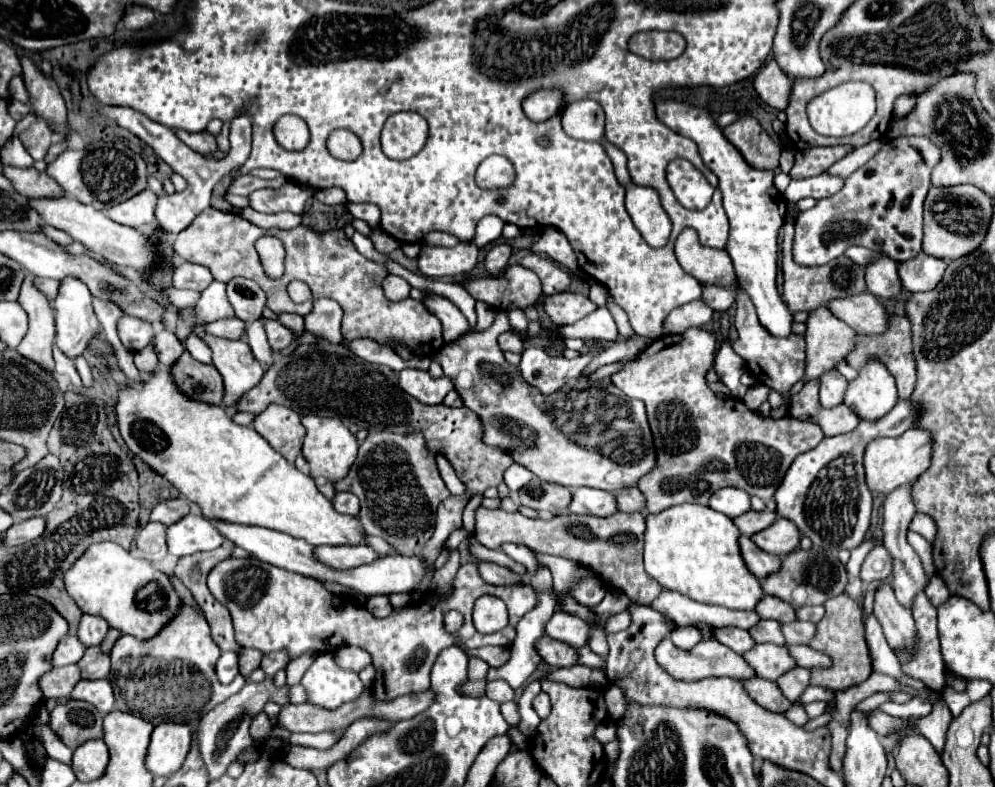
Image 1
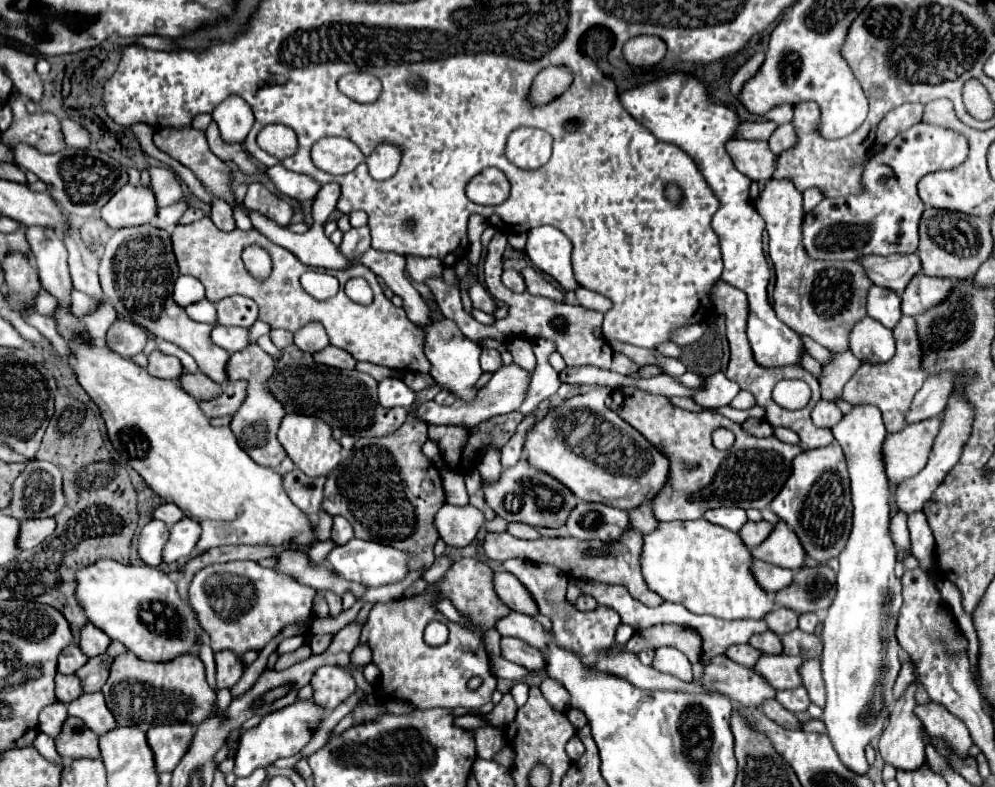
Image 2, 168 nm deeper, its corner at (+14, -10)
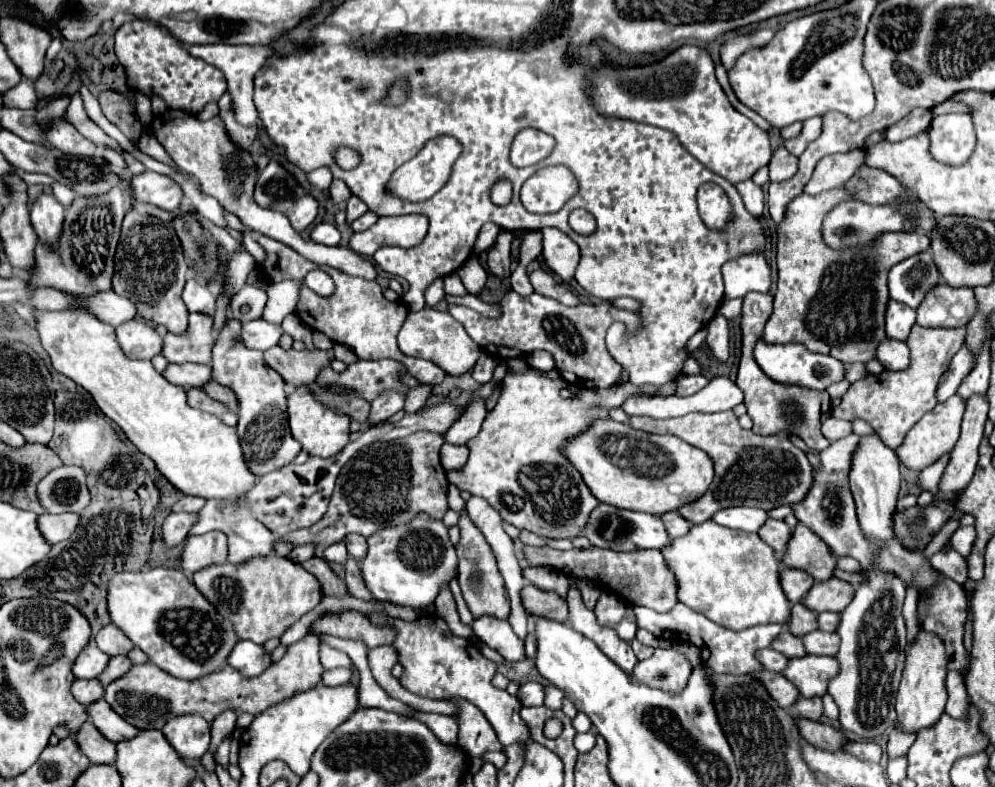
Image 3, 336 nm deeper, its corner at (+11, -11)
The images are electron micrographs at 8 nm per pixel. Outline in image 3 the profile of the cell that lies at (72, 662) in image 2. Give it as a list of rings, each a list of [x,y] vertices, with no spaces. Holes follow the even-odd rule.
[[[96,634],[91,635],[88,645],[76,658],[76,666],[74,666],[76,678],[98,678],[108,664],[110,657],[99,650],[95,636]]]

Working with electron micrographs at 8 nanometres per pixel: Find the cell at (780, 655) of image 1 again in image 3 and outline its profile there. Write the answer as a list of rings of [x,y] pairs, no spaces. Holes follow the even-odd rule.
[[[808,654],[802,658],[792,658],[788,668],[784,670],[784,676],[798,686],[804,698],[812,698],[824,696],[828,692],[828,680],[832,680],[836,672],[840,672],[840,664],[836,664],[836,658]]]

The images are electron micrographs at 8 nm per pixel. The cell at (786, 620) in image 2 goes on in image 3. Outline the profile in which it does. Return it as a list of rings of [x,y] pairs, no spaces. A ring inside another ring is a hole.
[[[794,604],[792,608],[792,618],[790,618],[790,624],[788,624],[790,632],[794,636],[806,636],[808,632],[814,632],[818,630],[818,614],[810,608],[806,608],[804,604]]]

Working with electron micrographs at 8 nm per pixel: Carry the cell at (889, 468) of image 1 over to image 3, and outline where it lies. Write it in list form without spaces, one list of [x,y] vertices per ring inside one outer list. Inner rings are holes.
[[[952,396],[950,400],[938,404],[932,412],[926,412],[916,424],[914,428],[908,432],[908,436],[904,438],[902,446],[896,450],[896,456],[914,470],[924,470],[928,464],[934,464],[940,456],[948,454],[960,434],[960,422],[962,422],[962,414],[964,414],[964,400],[960,400],[960,396]]]

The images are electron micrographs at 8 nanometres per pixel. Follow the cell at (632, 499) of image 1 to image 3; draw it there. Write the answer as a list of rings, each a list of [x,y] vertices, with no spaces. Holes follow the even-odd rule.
[[[668,512],[662,516],[662,522],[670,534],[670,538],[680,538],[684,534],[688,534],[688,530],[692,528],[692,522],[684,520],[678,512]]]

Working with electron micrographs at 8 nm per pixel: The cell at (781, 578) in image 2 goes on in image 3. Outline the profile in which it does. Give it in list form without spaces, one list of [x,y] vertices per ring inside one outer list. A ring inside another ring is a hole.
[[[782,568],[782,576],[780,576],[782,588],[788,596],[788,600],[792,604],[798,604],[804,600],[804,596],[810,592],[814,578],[804,572],[804,570],[796,570],[796,568]]]

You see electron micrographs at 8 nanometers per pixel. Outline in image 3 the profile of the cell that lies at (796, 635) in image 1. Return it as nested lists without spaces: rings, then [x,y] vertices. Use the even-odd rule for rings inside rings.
[[[810,632],[802,638],[808,654],[824,654],[824,656],[834,656],[840,648],[840,638],[834,632]]]

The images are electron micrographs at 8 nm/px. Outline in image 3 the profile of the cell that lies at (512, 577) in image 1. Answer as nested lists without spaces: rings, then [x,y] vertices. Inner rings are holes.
[[[526,586],[522,590],[522,602],[526,612],[534,616],[544,616],[556,622],[566,622],[568,620],[568,604],[566,598],[558,596],[556,592],[546,592],[536,586]]]

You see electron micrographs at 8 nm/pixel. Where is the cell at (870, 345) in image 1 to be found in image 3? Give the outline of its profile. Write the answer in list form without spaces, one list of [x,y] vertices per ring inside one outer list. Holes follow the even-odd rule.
[[[912,328],[906,344],[912,354],[912,364],[904,372],[892,372],[884,370],[882,374],[872,374],[864,380],[858,380],[850,386],[846,396],[842,398],[840,406],[832,408],[832,416],[840,420],[866,420],[882,438],[882,442],[895,450],[906,432],[926,414],[930,412],[938,400],[936,400],[936,388],[940,376],[946,372],[952,356],[960,350],[966,338],[966,328]]]

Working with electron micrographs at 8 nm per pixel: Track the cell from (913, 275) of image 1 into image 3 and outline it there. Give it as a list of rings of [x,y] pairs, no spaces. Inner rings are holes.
[[[940,284],[928,292],[918,306],[918,326],[924,328],[960,328],[976,314],[976,298],[972,288],[952,288]]]

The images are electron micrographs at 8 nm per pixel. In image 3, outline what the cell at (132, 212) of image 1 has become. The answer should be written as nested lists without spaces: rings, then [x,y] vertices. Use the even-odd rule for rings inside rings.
[[[150,170],[134,176],[132,186],[134,186],[136,202],[148,202],[168,212],[176,210],[184,198],[182,188],[170,176]]]

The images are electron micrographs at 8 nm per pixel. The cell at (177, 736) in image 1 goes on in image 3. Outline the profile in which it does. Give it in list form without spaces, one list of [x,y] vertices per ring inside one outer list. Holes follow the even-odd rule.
[[[176,716],[162,732],[184,760],[200,760],[210,744],[210,724],[204,716]]]

